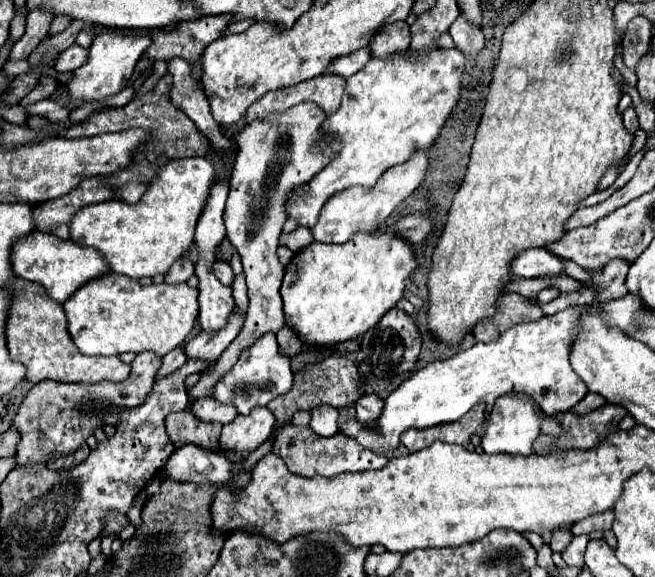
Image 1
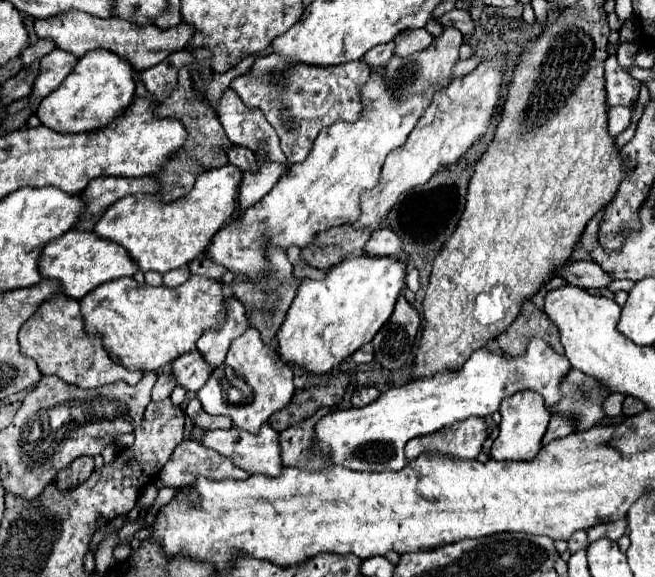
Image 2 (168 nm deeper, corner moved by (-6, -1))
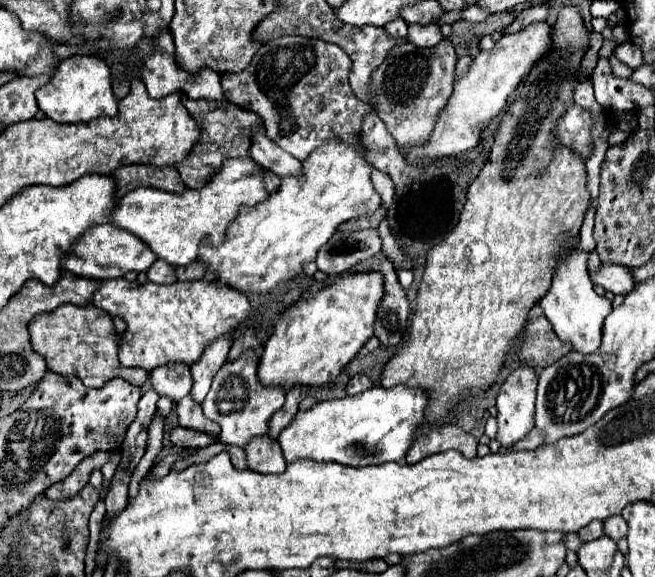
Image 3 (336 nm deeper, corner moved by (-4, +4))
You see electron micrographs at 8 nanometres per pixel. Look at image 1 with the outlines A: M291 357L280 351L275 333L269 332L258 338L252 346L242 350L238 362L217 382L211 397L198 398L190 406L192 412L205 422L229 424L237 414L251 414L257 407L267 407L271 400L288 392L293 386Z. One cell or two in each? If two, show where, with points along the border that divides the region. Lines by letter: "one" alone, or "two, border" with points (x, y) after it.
A: two, border (210, 397), (224, 403), (229, 403), (238, 413)

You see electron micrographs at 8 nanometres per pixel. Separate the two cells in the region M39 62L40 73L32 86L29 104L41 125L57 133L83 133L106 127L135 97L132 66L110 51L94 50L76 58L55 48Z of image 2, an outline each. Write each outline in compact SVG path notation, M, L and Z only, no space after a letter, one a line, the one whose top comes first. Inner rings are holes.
M52 49L40 62L40 73L34 81L32 91L29 96L29 104L33 110L37 110L43 97L47 97L57 87L62 80L71 73L77 65L78 58L62 49Z
M94 50L78 58L77 65L47 97L41 99L34 112L41 125L46 125L57 133L83 133L106 127L134 99L136 88L133 68L126 59L121 59L110 51Z

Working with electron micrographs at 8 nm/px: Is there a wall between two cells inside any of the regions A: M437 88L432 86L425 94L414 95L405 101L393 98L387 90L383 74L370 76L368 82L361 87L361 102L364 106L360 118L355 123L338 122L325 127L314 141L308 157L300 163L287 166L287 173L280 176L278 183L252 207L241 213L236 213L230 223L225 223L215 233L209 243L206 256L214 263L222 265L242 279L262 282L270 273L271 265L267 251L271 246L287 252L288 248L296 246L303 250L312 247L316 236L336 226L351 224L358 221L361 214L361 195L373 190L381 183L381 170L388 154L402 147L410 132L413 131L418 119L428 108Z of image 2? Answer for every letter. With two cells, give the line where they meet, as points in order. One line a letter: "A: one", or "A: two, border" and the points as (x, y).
A: one

